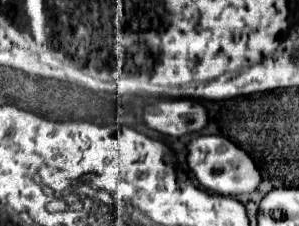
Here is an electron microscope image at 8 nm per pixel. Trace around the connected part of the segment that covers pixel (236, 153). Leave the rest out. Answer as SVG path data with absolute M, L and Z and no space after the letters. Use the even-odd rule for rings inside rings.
M201 135L197 139L193 139L187 147L187 163L191 167L191 171L195 173L197 181L201 183L203 189L217 193L217 195L247 195L253 193L259 185L261 185L261 171L255 165L255 161L243 151L239 149L235 143L231 143L225 137L217 137L217 135Z

